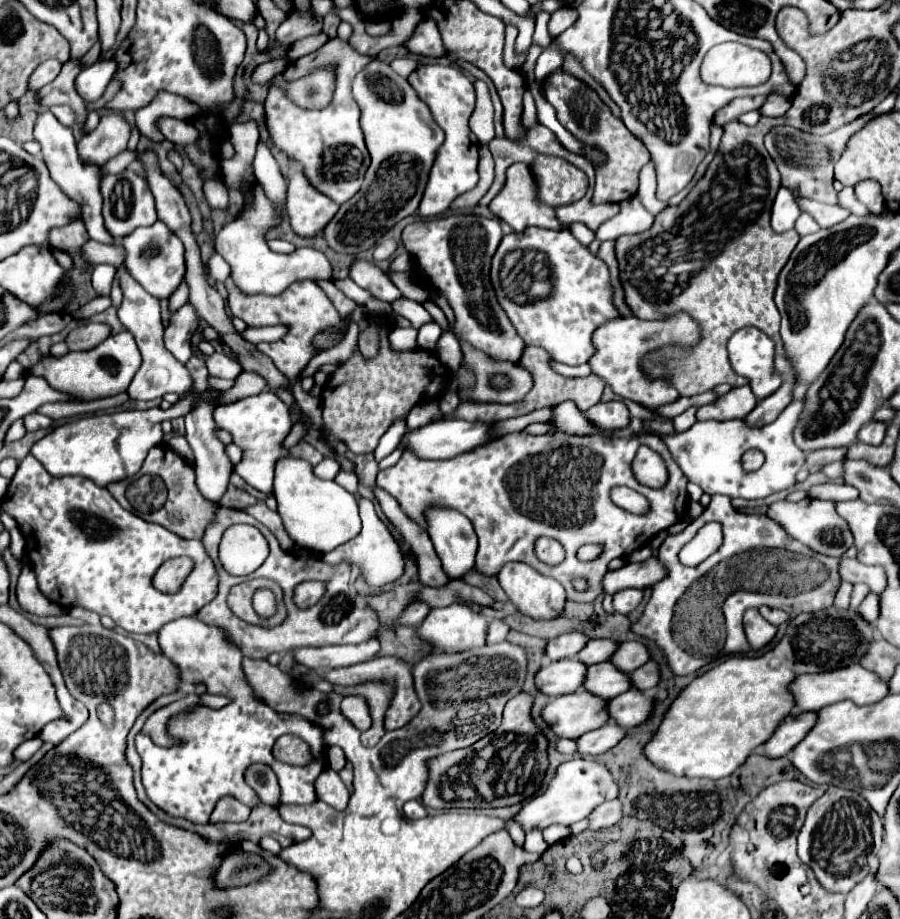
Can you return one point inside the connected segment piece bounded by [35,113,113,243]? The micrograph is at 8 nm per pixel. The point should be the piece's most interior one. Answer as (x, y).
(59, 152)

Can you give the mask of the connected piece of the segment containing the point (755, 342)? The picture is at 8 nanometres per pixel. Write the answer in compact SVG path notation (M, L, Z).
M757 327L737 331L729 339L727 350L733 371L749 379L749 385L759 401L781 387L783 377L773 369L773 341Z

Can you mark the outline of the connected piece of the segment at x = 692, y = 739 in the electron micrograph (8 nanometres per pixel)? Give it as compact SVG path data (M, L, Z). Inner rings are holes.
M835 605L813 611L801 613L789 619L787 631L783 639L765 655L761 657L741 657L733 655L727 661L719 663L717 667L709 669L701 677L693 679L673 701L669 707L659 731L653 735L651 743L645 747L645 755L649 761L673 775L685 777L707 777L707 779L721 779L731 775L737 767L745 763L753 749L763 745L775 729L783 723L783 719L793 711L795 699L789 691L789 685L803 673L825 673L841 667L849 667L865 657L869 645L875 641L875 625L865 621L857 609L839 609Z

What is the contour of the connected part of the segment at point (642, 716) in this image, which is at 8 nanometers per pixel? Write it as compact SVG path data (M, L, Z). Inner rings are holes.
M635 687L609 701L611 721L627 729L645 723L651 717L653 709L655 709L655 699Z

